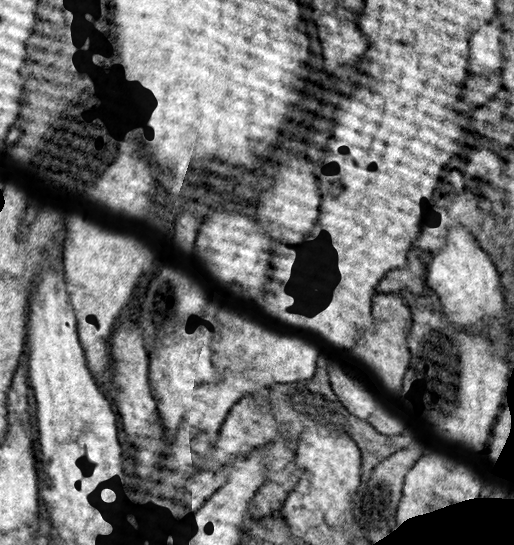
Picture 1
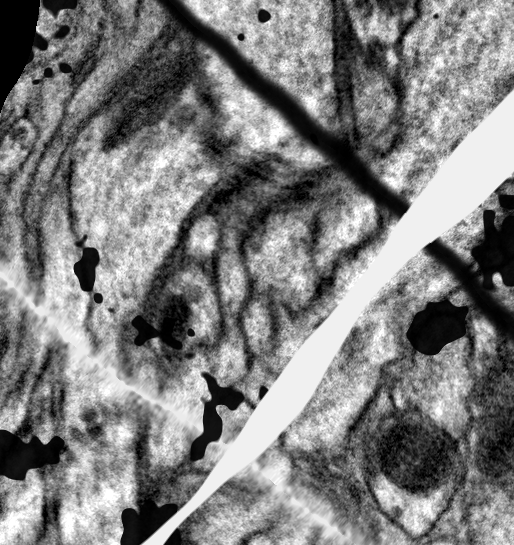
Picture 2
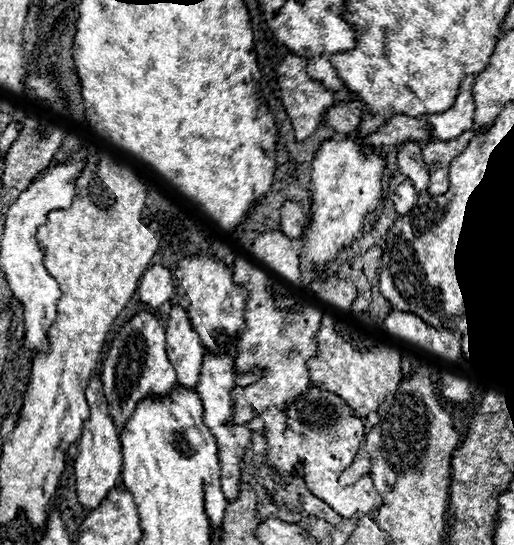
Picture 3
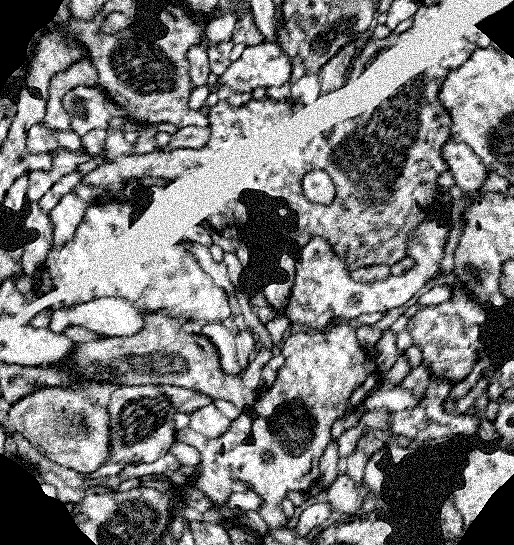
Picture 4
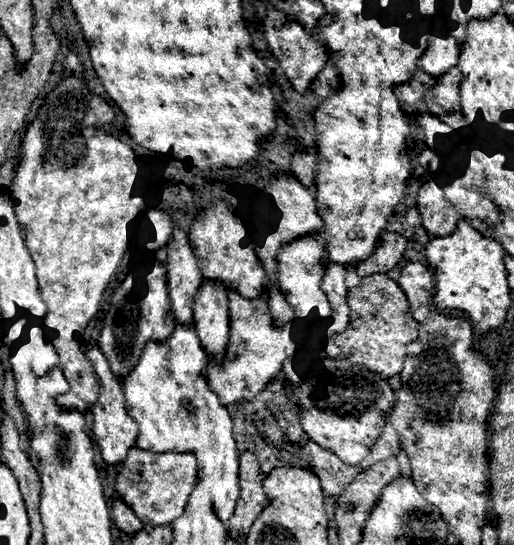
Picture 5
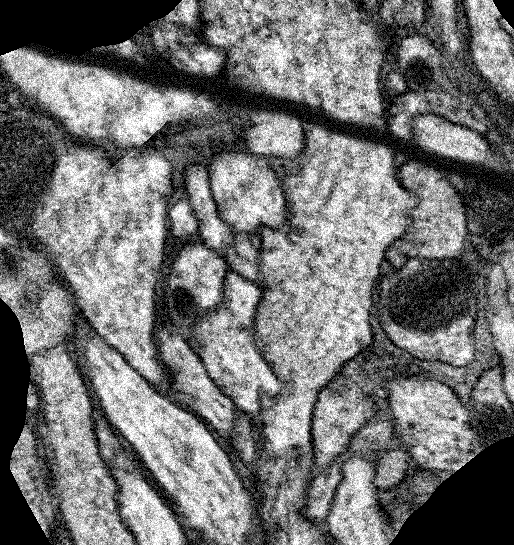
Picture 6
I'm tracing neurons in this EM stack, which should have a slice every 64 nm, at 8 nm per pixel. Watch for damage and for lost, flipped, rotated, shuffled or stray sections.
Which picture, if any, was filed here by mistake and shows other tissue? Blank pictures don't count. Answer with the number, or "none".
4

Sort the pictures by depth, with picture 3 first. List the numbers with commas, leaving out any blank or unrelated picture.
3, 5, 2, 1, 6

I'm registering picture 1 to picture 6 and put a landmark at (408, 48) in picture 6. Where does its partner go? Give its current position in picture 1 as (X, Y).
(484, 159)

